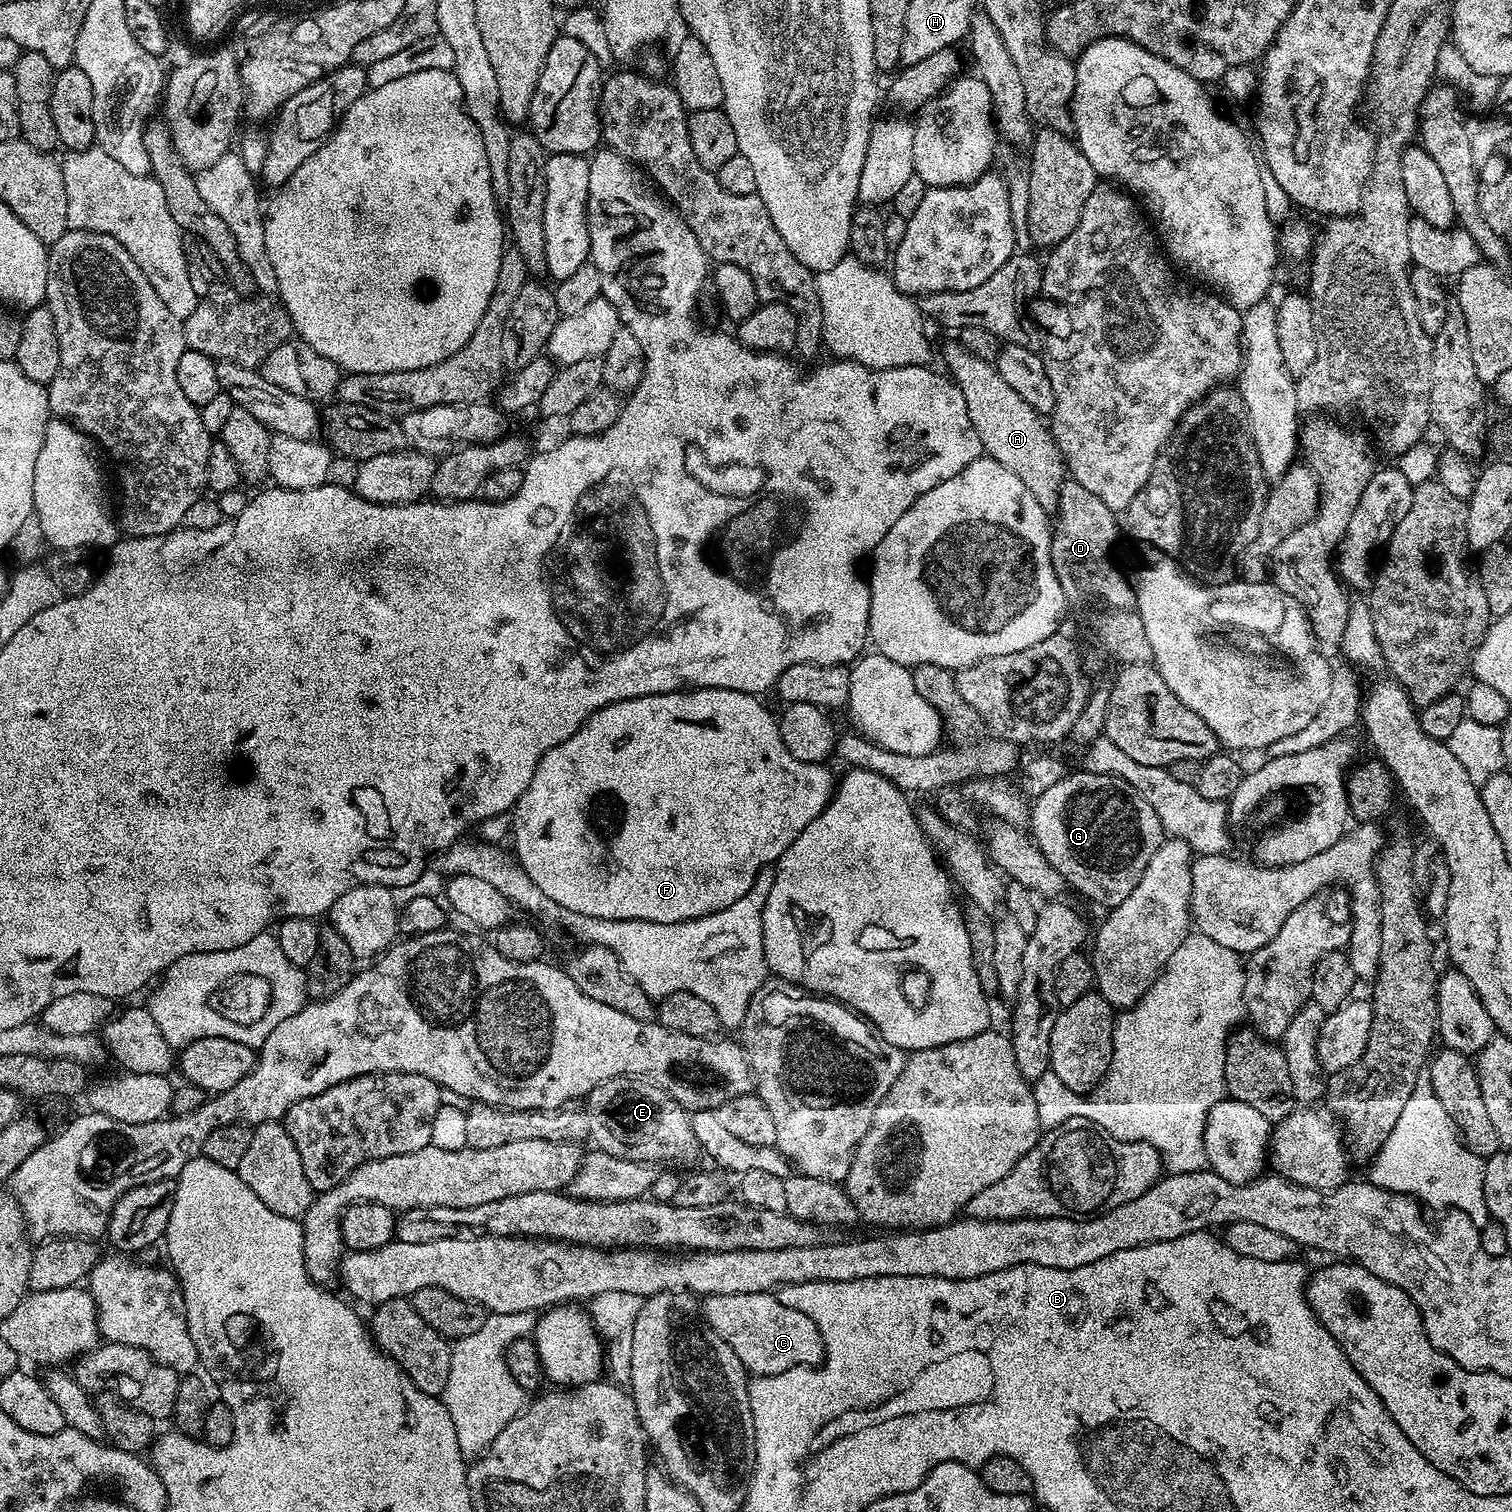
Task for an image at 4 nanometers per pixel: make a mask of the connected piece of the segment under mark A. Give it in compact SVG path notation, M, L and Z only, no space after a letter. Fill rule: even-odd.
M959 341L948 343L942 356L945 369L955 381L966 401L972 428L978 434L980 447L992 460L1002 462L1034 494L1038 506L1049 514L1055 513L1060 497L1060 488L1066 479L1064 456L1058 450L1052 429L1045 417L1024 401L998 374L995 363L977 358Z

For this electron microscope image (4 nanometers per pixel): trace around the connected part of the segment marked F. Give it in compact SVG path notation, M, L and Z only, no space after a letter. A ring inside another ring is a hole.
M693 688L683 692L626 698L598 710L578 731L570 734L570 738L566 738L566 742L554 746L554 750L550 750L538 762L538 766L534 770L534 778L530 778L530 786L526 786L522 798L517 802L514 809L514 819L511 821L510 840L516 843L515 862L530 876L535 886L542 890L542 894L552 898L558 906L565 907L566 910L570 910L574 914L586 914L595 920L641 920L642 922L673 924L674 922L686 922L694 918L708 916L712 912L731 906L733 902L738 902L738 898L742 898L742 894L746 894L750 890L750 886L754 886L754 878L758 873L764 868L775 865L776 861L780 859L780 855L790 846L790 842L794 842L794 838L798 838L798 834L802 830L806 830L810 826L810 822L814 822L816 813L827 806L834 791L834 776L832 780L832 772L828 769L829 765L827 763L798 762L798 758L794 758L794 754L790 754L790 750L786 750L786 746L782 742L777 717L771 716L767 706L760 700L763 699L757 698L751 692L739 692L725 688Z

